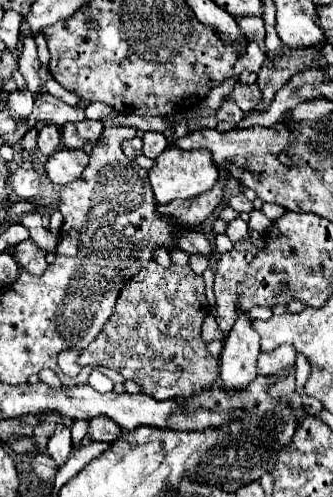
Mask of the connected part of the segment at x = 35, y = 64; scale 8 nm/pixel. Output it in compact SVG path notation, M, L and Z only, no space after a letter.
M29 35L23 41L21 49L21 59L19 59L19 71L27 83L27 89L31 91L33 97L39 97L41 93L41 79L39 79L39 59L37 59L37 45L35 39Z

